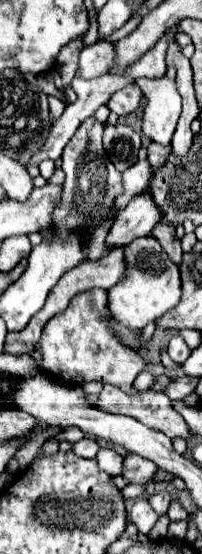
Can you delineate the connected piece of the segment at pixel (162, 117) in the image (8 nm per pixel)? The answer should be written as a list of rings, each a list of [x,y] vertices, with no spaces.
[[[172,67],[166,69],[164,79],[138,79],[136,83],[144,91],[146,107],[142,117],[142,131],[146,137],[160,145],[172,141],[178,117],[182,113],[182,97],[176,91]]]

